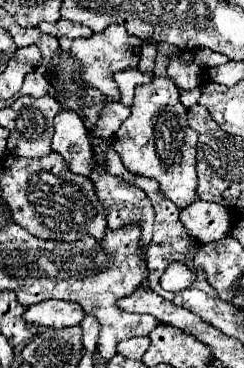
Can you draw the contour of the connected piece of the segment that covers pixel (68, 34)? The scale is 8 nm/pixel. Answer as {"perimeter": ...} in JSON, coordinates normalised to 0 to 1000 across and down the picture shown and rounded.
{"perimeter":[[[246,52],[238,63],[164,63],[156,79],[172,90],[197,90],[197,95],[221,95],[238,106],[270,101],[270,106],[311,106],[311,101],[369,101],[377,84],[344,68],[320,68],[320,63],[287,63],[287,57],[262,57]]]}

